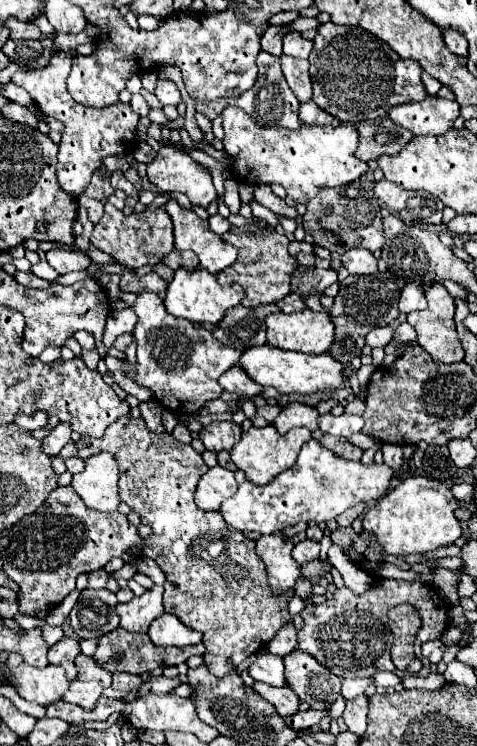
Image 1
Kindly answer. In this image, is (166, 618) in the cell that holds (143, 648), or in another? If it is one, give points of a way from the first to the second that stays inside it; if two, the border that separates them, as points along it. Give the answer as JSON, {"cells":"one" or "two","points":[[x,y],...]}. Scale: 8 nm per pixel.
{"cells":"two","points":[[148,634],[151,638],[151,641],[156,646]]}

